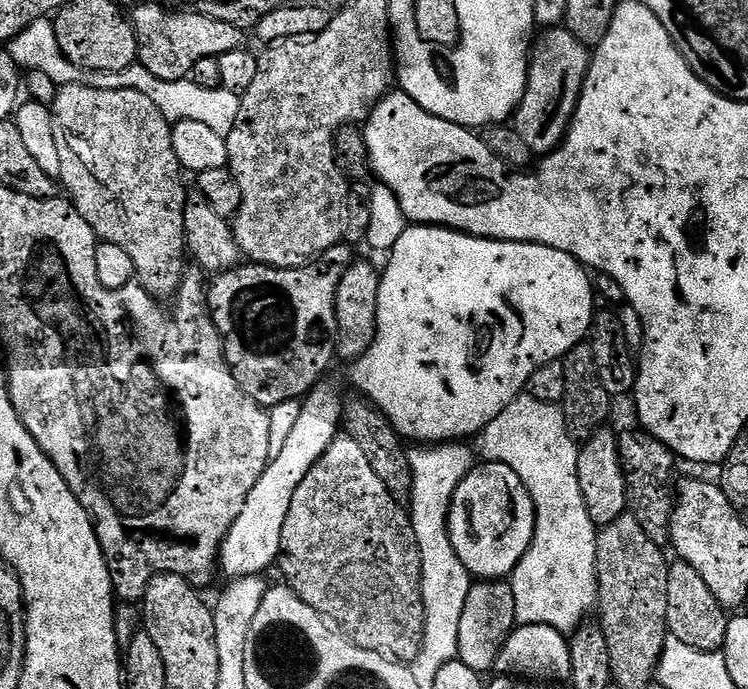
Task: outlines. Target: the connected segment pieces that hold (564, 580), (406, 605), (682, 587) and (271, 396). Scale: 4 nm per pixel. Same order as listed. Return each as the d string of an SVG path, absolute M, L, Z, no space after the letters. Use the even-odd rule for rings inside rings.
M521 394L516 397L494 422L490 422L478 433L480 452L485 461L505 464L522 478L526 490L536 507L536 529L534 538L526 554L513 570L510 583L514 590L514 610L516 623L541 624L557 628L558 631L571 634L585 623L588 611L595 609L600 595L600 584L596 581L596 537L598 529L586 510L582 498L582 486L578 486L577 441L568 433L566 418L561 405L538 402L533 396Z
M337 434L334 442L330 442L326 454L322 454L322 458L318 458L318 462L314 462L310 474L306 474L306 478L302 478L302 486L298 486L298 490L294 490L294 498L290 502L290 514L286 514L286 526L282 526L279 568L281 574L285 576L281 577L286 581L288 587L298 594L298 598L302 598L302 602L306 602L306 606L310 606L331 621L337 629L342 630L343 635L359 648L365 648L401 662L411 662L420 653L422 638L426 634L426 628L424 628L426 621L424 619L424 599L420 593L420 551L410 512L401 501L390 494L390 490L386 490L382 478L378 478L378 474L374 474L374 469L370 466L366 454L362 454L358 442L354 442L354 438L350 438L347 434Z
M684 560L673 561L667 574L667 626L669 633L702 652L717 653L725 644L729 617L702 576Z
M345 242L335 244L330 250L326 250L321 256L316 257L311 264L304 264L300 268L271 268L265 264L253 264L251 262L241 263L239 266L231 268L229 272L221 272L215 277L216 280L207 285L208 309L212 311L212 321L214 326L218 326L218 334L224 343L224 357L230 367L232 367L231 379L238 382L240 389L249 396L256 404L265 410L272 410L275 404L284 404L287 400L299 401L308 395L313 388L321 383L324 371L331 366L332 360L337 359L336 355L336 295L338 294L338 282L342 274L354 263L353 245Z

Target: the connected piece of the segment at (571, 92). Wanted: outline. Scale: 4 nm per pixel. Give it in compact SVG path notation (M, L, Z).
M567 27L549 28L535 37L528 58L526 90L514 113L516 133L533 154L550 153L564 141L588 77L589 63L589 45L574 38Z

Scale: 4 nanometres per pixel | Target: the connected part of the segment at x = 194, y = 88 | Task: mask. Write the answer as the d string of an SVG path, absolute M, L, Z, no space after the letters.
M47 17L35 20L26 30L16 35L8 42L6 51L19 69L26 72L36 70L54 82L57 87L80 83L102 90L122 90L123 88L138 90L142 94L146 94L146 98L150 98L150 102L154 102L154 106L158 106L168 121L202 122L203 125L210 126L211 130L225 138L234 130L234 122L238 119L240 97L225 88L207 89L196 85L191 78L182 80L154 78L154 74L150 74L150 70L143 68L139 62L130 65L126 70L114 70L113 72L94 72L74 65L61 52L53 21Z

